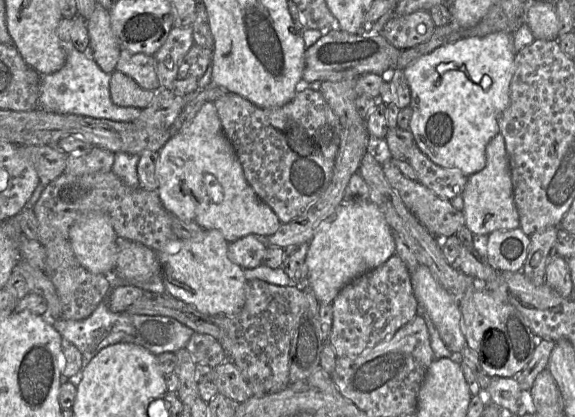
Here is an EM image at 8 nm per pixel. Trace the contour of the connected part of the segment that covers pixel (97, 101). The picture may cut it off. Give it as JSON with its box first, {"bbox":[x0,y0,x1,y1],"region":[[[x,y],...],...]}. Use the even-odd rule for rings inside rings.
{"bbox":[39,42,143,122],"region":[[[61,42],[66,53],[65,65],[58,71],[41,75],[39,108],[63,115],[79,115],[115,122],[136,122],[143,109],[119,107],[110,96],[111,74],[104,72],[89,53],[77,51],[71,42]]]}

